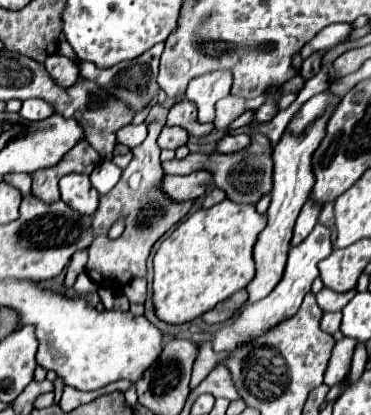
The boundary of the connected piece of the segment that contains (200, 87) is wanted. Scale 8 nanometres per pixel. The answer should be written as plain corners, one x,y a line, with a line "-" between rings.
228,70
210,72
210,74
190,80
186,98
196,104
200,122
214,120
214,104
230,96
230,88
232,88
232,74

